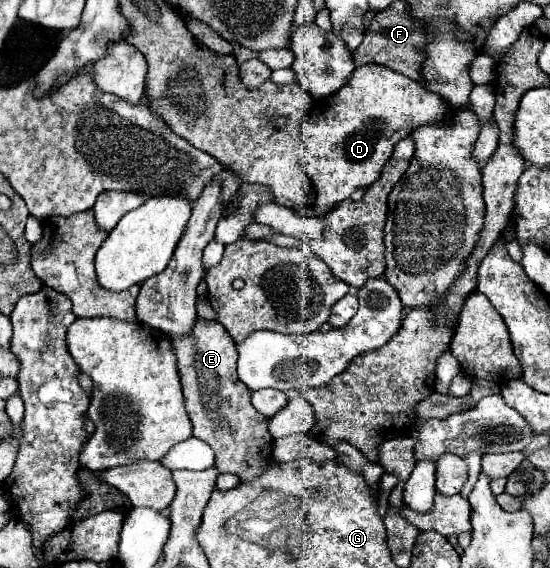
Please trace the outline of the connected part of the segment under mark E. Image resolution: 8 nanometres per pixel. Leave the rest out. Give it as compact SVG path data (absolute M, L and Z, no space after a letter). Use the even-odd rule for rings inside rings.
M196 320L196 326L188 336L172 336L172 348L178 358L184 406L194 436L214 450L218 470L238 474L242 482L262 474L272 458L268 418L250 404L250 390L236 376L238 354L234 340L220 322Z

